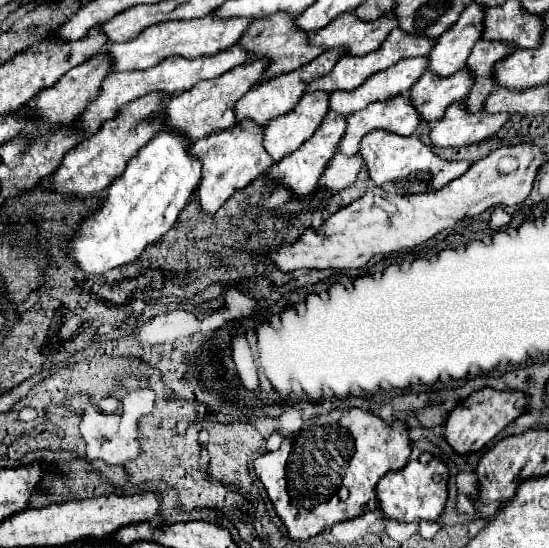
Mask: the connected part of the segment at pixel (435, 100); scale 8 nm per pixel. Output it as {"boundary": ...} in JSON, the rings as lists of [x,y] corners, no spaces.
{"boundary":[[[459,70],[451,74],[451,78],[431,78],[431,74],[425,72],[407,92],[407,98],[413,102],[419,118],[431,122],[441,118],[447,106],[461,102],[471,88],[471,82],[473,78],[467,70]]]}

